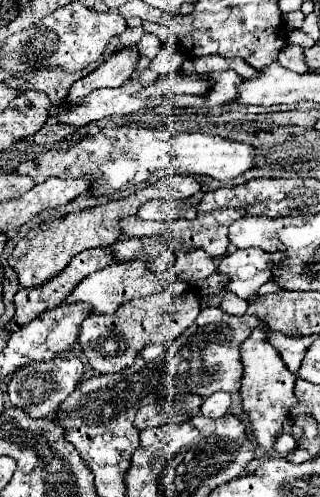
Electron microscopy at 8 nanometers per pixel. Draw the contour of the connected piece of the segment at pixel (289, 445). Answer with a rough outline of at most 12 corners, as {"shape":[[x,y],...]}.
{"shape":[[289,433],[277,435],[273,447],[281,457],[295,449]]}

